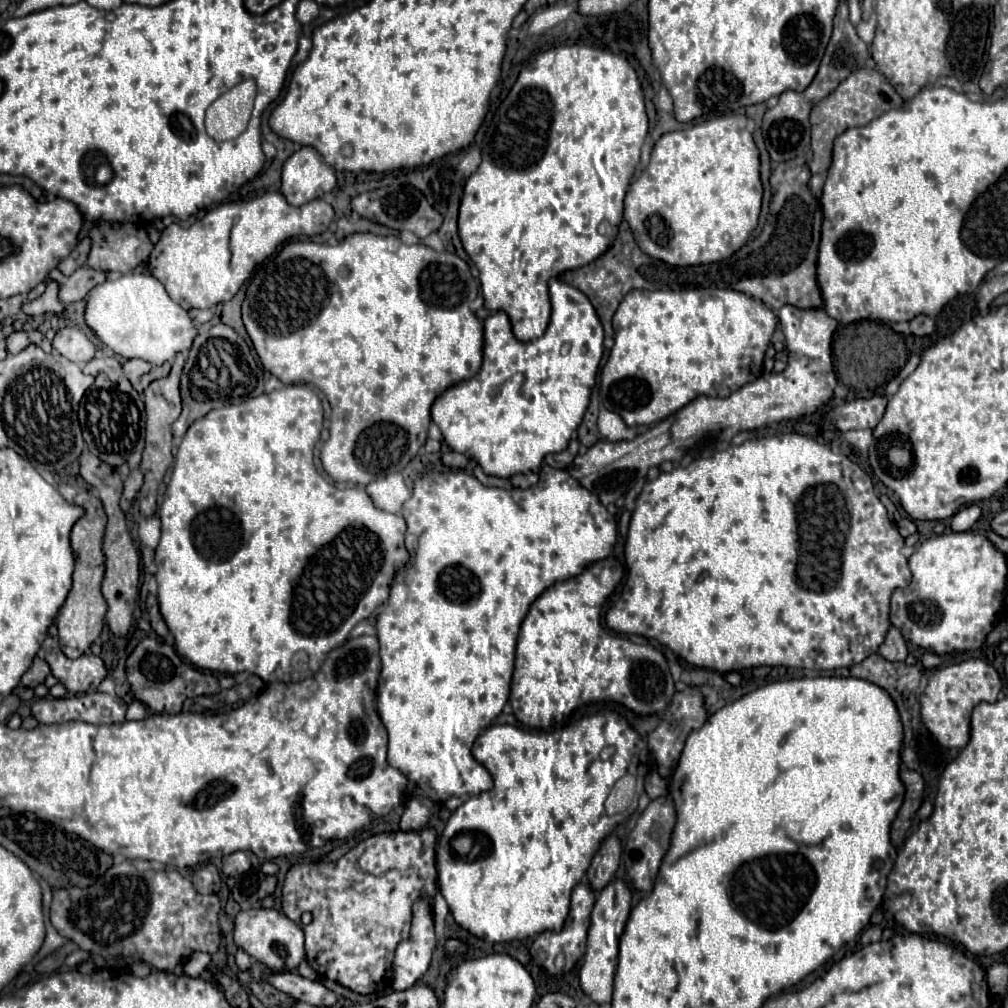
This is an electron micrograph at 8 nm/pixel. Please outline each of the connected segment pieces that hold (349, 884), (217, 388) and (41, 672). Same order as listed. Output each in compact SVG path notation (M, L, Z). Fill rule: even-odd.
M433 829L381 833L361 841L337 863L297 863L287 871L281 909L303 929L313 971L361 995L391 985L395 947L409 937L411 905L435 887L435 841ZM305 911L313 915L311 925L301 923Z
M213 325L209 331L195 337L185 361L181 373L183 413L173 423L173 435L183 437L189 425L205 417L211 409L219 409L231 403L243 403L249 397L261 395L263 385L263 365L253 347L245 339L241 339L229 325Z
M35 657L35 661L33 661L31 669L21 677L21 685L23 685L23 687L33 689L33 687L37 687L39 683L43 683L47 675L49 675L49 665L47 665L43 659Z

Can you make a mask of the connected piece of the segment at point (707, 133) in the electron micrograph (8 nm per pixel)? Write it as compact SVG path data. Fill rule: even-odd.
M727 115L697 123L689 129L663 133L655 143L647 169L631 181L625 195L625 221L637 245L649 257L681 267L705 265L731 257L731 253L747 243L759 219L763 187L759 179L759 151L745 125L745 115Z

